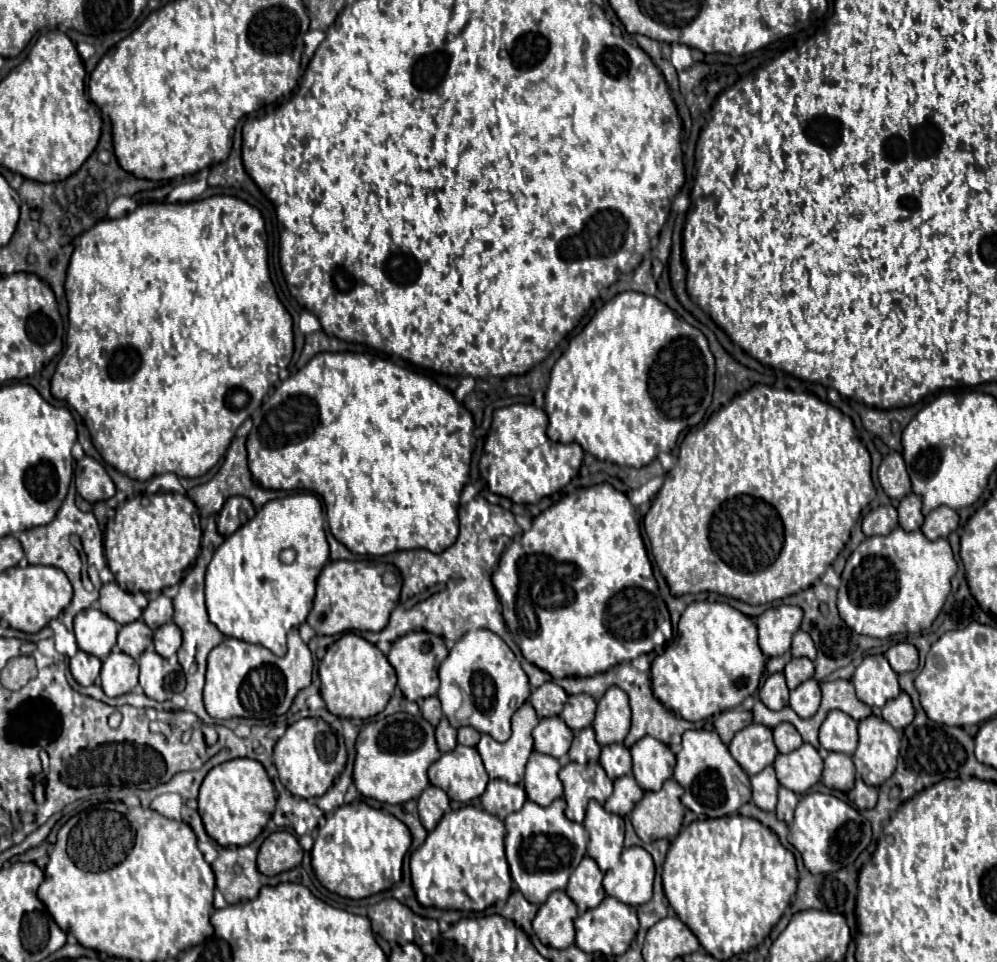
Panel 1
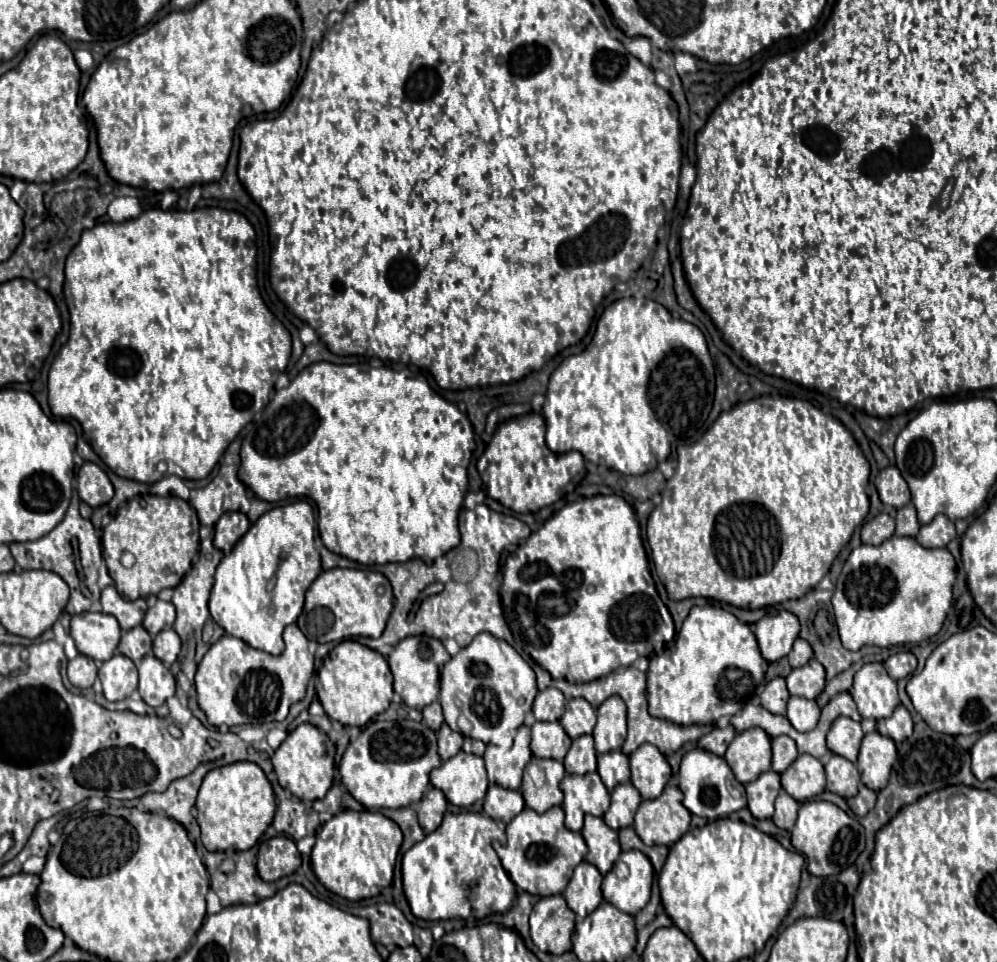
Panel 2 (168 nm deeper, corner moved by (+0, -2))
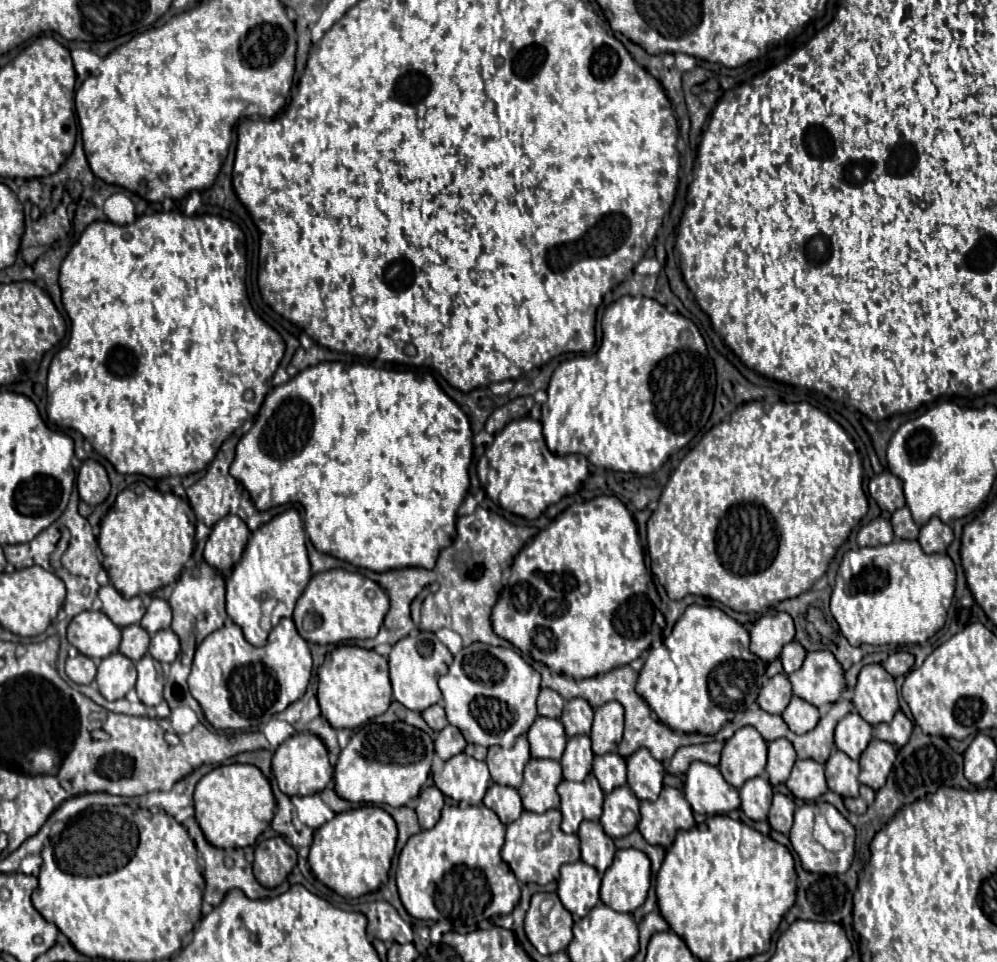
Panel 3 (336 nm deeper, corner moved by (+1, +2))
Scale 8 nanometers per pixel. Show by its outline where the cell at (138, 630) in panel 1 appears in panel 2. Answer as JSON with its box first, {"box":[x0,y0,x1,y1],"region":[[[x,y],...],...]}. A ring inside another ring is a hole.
{"box":[118,626,152,664],"region":[[[136,626],[132,630],[126,630],[122,634],[122,640],[118,644],[118,652],[128,656],[134,664],[140,664],[140,660],[152,650],[152,638],[148,632],[144,632],[142,626]]]}

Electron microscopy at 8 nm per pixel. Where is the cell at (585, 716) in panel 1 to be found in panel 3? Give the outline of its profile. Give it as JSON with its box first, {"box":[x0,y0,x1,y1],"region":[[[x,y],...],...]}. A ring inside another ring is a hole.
{"box":[561,698,593,736],"region":[[[573,698],[565,702],[561,722],[565,726],[565,734],[577,736],[577,734],[589,734],[591,722],[593,722],[593,708],[583,698]]]}

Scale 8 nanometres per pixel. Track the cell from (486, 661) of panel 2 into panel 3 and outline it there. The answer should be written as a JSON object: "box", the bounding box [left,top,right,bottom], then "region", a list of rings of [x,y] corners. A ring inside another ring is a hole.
{"box":[439,642,539,748],"region":[[[475,642],[455,654],[453,664],[439,676],[443,708],[449,724],[457,726],[467,742],[481,746],[511,748],[517,736],[525,734],[537,718],[535,700],[539,694],[539,672],[515,650]]]}

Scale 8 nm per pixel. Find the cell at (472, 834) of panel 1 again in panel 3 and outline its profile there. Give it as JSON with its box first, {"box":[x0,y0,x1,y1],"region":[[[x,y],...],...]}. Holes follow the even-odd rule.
{"box":[396,802,521,930],"region":[[[460,802],[457,806],[443,807],[441,812],[441,820],[431,828],[431,830],[421,830],[419,834],[411,836],[411,840],[407,840],[407,844],[403,846],[401,854],[399,854],[399,862],[396,871],[396,885],[399,896],[401,896],[401,902],[405,906],[405,910],[413,916],[413,918],[419,918],[419,920],[449,920],[453,924],[463,924],[465,928],[469,930],[475,930],[475,928],[481,928],[485,926],[485,922],[491,918],[491,916],[497,916],[497,914],[509,914],[515,904],[519,902],[519,896],[521,896],[521,890],[519,890],[519,884],[517,884],[517,878],[513,876],[513,872],[509,870],[509,866],[501,860],[499,852],[505,842],[505,826],[501,824],[501,820],[495,816],[495,812],[491,812],[489,808],[483,804],[480,805],[467,805],[466,802]]]}

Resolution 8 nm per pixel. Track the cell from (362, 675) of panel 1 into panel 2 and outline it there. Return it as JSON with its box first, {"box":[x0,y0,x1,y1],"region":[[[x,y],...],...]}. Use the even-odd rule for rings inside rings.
{"box":[318,640,392,726],"region":[[[344,640],[330,650],[318,678],[318,698],[326,710],[326,716],[344,726],[366,726],[376,714],[388,710],[392,702],[392,674],[386,658],[354,640]]]}

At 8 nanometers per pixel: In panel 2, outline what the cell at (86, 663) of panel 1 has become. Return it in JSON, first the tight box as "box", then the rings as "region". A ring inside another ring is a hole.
{"box":[68,654,96,688],"region":[[[78,654],[68,662],[68,680],[76,688],[90,688],[96,680],[96,664],[92,658]]]}

